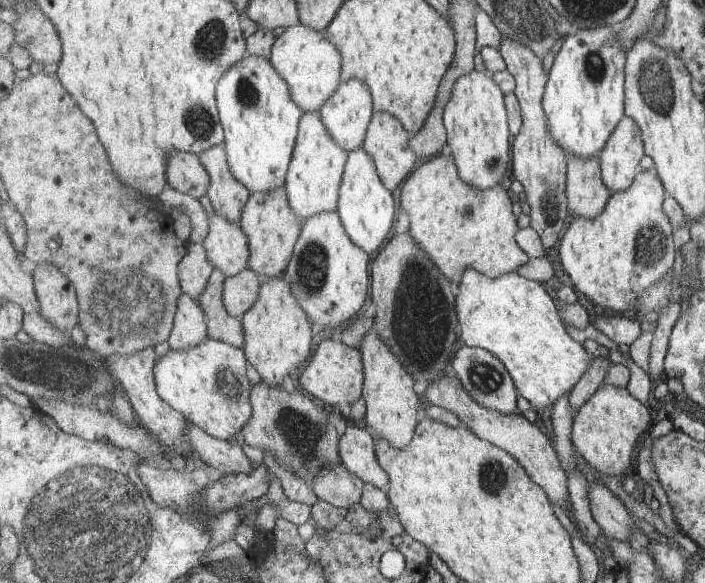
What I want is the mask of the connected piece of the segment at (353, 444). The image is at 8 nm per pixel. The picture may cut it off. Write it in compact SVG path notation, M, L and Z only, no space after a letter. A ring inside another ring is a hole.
M348 423L346 432L340 438L340 455L342 456L341 462L359 478L365 482L371 483L376 487L382 488L387 492L390 483L389 473L381 466L376 453L377 439L375 434L362 423Z

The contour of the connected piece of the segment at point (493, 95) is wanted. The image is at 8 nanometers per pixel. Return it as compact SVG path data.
M477 70L471 71L461 77L454 86L454 93L448 102L444 112L444 125L448 130L448 151L456 160L462 181L478 189L492 189L500 185L503 178L511 176L511 135L510 124L508 123L508 110L506 107L506 94L495 82L493 76L483 74Z

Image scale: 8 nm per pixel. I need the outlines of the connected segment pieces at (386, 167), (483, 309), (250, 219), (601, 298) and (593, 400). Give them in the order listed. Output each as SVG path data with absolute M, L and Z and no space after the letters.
M374 113L372 122L368 126L368 133L363 148L373 155L381 180L390 191L395 192L399 188L399 184L405 182L406 178L420 164L420 158L413 150L410 139L410 134L404 123L396 116L393 116L391 113Z
M469 269L456 286L456 309L461 330L460 338L465 345L481 347L496 354L512 374L520 395L532 404L532 409L541 410L553 406L564 394L571 394L580 378L592 365L595 356L590 355L583 344L575 342L565 330L561 316L560 303L553 301L549 292L539 281L527 278L516 271L491 278L475 269Z
M286 185L280 186L279 189L273 189L269 193L255 192L251 194L242 214L241 224L245 234L248 235L252 252L249 266L259 276L277 277L284 274L291 262L297 241L300 240L304 225L303 220L298 217L298 214L295 214L288 201Z
M640 169L636 180L626 191L612 193L605 210L596 219L570 219L561 238L559 254L562 266L577 291L605 310L614 310L617 314L627 316L634 313L640 294L659 284L673 272L674 266L679 266L680 255L674 241L675 228L664 209L668 197L668 190L657 170Z
M603 384L580 408L574 420L572 441L576 452L587 464L609 476L623 478L633 460L633 450L639 438L649 432L654 404L645 404L631 394L626 387Z

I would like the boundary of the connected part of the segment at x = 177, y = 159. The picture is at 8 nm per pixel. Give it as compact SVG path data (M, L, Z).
M174 150L168 156L166 175L168 185L184 195L201 198L208 194L211 179L198 154Z

